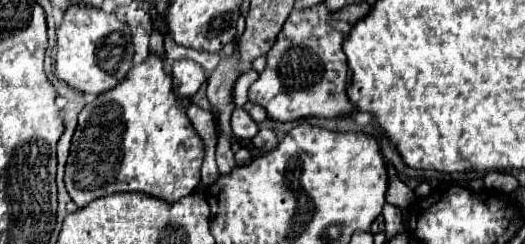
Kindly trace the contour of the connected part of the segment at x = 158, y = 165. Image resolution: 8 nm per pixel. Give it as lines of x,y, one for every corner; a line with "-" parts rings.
149,54
145,62
131,68
121,84
99,94
91,104
81,110
65,166
65,188
77,208
83,208
91,200
117,192
143,192
147,196
173,204
183,196
189,196
193,188
201,182
201,164
203,142
185,114
185,106
173,94
171,78
163,72
161,58

